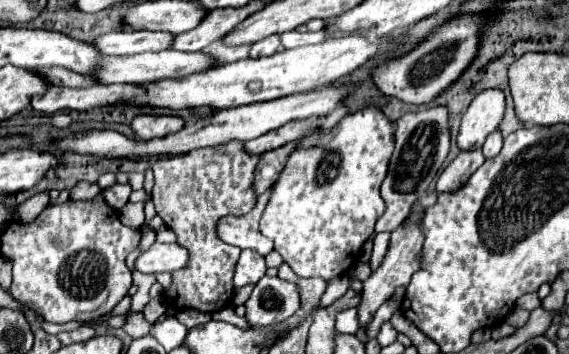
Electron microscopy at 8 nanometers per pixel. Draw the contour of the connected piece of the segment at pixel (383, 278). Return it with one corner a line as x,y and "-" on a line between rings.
411,211
409,215
409,227
407,229
395,229
391,233
391,241
389,241
389,251
381,263
381,267
377,271
371,273
369,279
363,281
363,299
359,303
359,323
361,327
365,327
371,319
373,313
381,307
381,303
385,303
393,291
401,285
409,285
411,273
417,271
417,253
421,251
421,231
419,231
419,221
421,221
421,211

